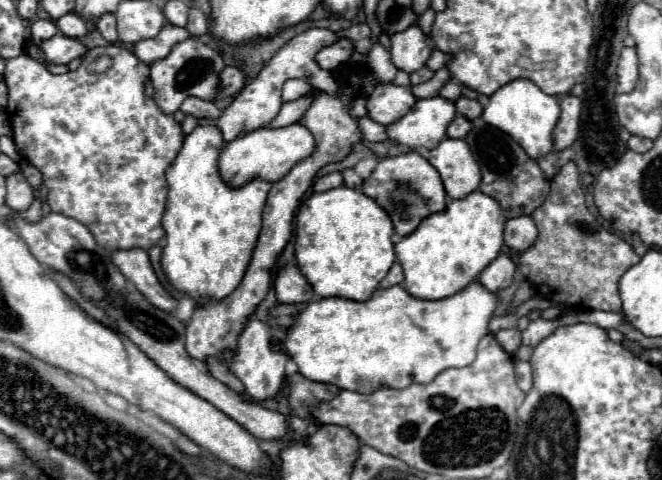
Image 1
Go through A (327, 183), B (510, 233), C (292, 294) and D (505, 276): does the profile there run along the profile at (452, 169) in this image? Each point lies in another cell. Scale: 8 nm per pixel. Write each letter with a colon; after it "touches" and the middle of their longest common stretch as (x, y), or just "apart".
A: apart
B: apart
C: apart
D: apart

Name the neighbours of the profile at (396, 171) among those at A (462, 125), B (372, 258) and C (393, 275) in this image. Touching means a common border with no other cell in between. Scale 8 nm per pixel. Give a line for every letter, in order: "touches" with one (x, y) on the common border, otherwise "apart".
A: apart
B: touches (381, 207)
C: apart

